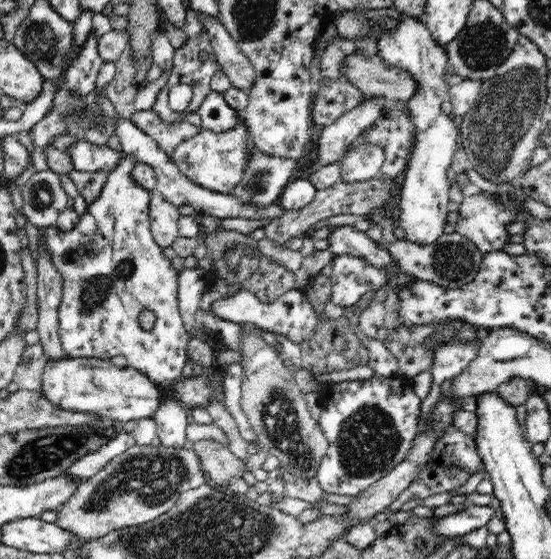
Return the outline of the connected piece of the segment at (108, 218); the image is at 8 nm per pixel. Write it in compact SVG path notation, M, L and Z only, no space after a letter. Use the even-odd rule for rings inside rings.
M122 152L118 164L112 168L108 176L108 180L102 190L102 194L91 204L87 206L86 212L79 217L78 222L74 225L71 231L62 232L56 228L45 228L45 240L48 240L48 251L51 255L52 262L56 265L58 272L62 276L63 283L63 293L60 303L60 308L58 311L59 316L59 330L58 334L60 337L60 345L62 349L67 354L68 357L78 358L82 356L87 356L87 358L95 358L102 360L110 360L114 356L124 356L127 360L127 366L135 368L140 373L144 373L162 393L162 398L158 402L158 408L154 410L152 414L153 419L157 424L157 441L163 444L163 448L182 448L187 444L186 440L186 426L188 426L189 412L187 408L183 405L183 402L175 396L175 384L181 381L185 377L182 376L182 368L187 363L186 361L186 348L189 340L188 333L186 333L182 317L179 311L179 298L177 293L179 272L172 266L172 261L169 260L164 253L162 253L163 248L160 248L154 237L152 237L152 231L150 230L150 219L149 219L149 202L151 199L150 191L146 188L140 187L138 183L132 179L132 170L138 164L137 160L130 154L125 154ZM143 310L150 310L156 316L156 322L154 328L150 332L144 332L140 328L138 316Z

